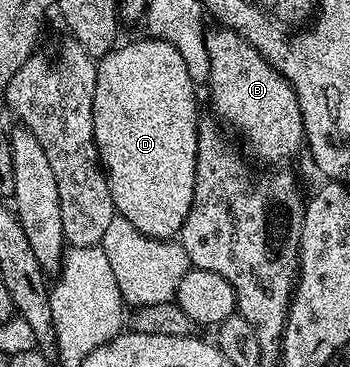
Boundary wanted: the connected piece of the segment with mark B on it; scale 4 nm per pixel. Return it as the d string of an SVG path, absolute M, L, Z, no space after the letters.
M214 27L206 30L205 51L209 51L209 75L206 88L211 88L211 105L214 116L220 122L232 125L245 140L251 141L251 149L263 161L268 161L268 166L275 167L280 163L287 163L291 156L305 145L303 135L303 116L301 103L293 91L293 87L283 76L272 67L256 49L239 36L233 29Z

